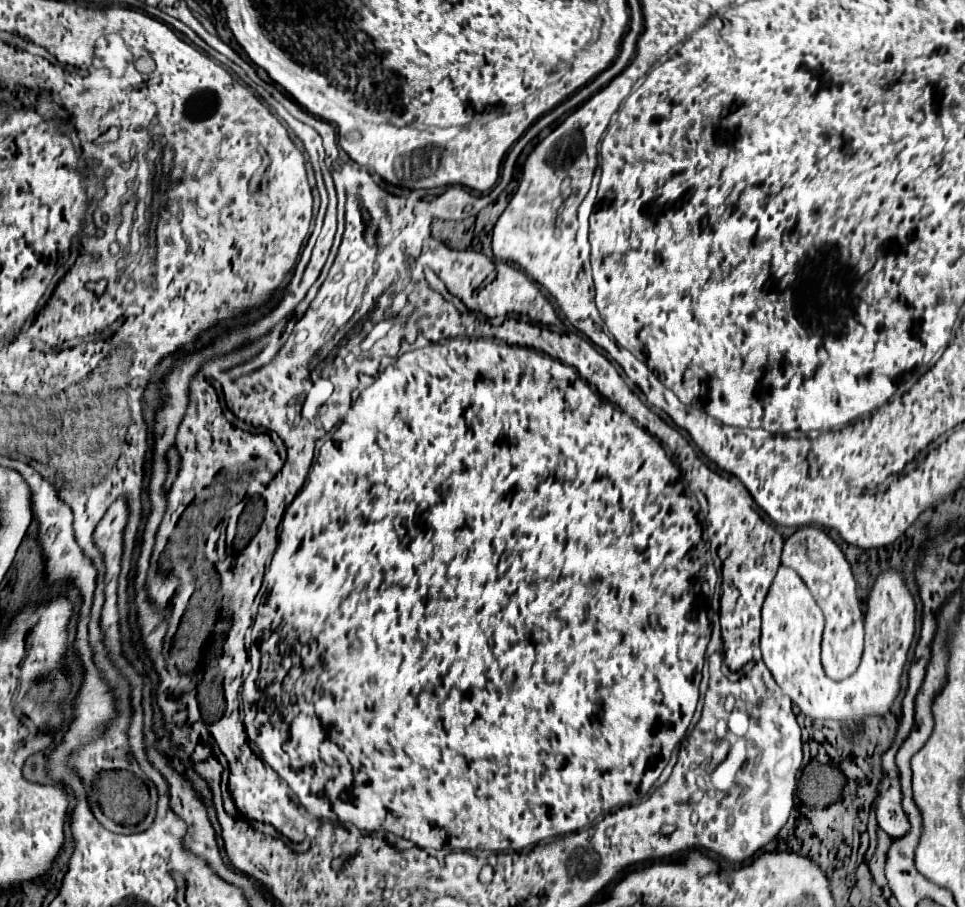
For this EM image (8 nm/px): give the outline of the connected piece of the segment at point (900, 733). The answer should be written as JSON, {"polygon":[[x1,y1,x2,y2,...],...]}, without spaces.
{"polygon":[[905,714,901,716,893,746,883,756,885,774,879,786,881,798,877,806,877,820,879,820,879,828,883,828,891,838,903,838,909,832,909,820,905,818,905,812,901,812,901,786,899,786,899,774,895,764,895,754,901,748,903,738,905,738]]}

